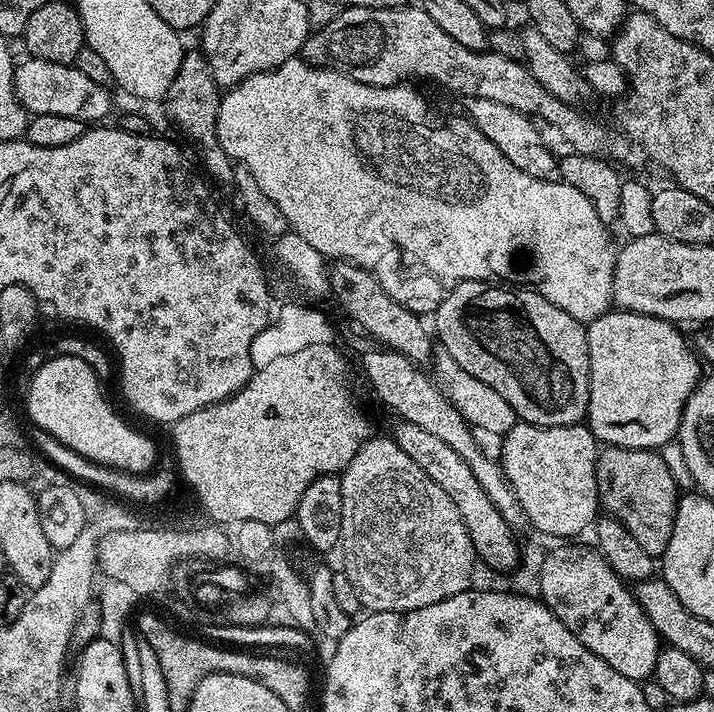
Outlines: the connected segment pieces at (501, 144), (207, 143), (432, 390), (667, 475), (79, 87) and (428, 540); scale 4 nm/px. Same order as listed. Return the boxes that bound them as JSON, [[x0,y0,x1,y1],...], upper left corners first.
[[463,96,561,182],[162,51,234,186],[362,348,527,530],[596,447,676,557],[12,58,112,122],[340,434,478,612]]

